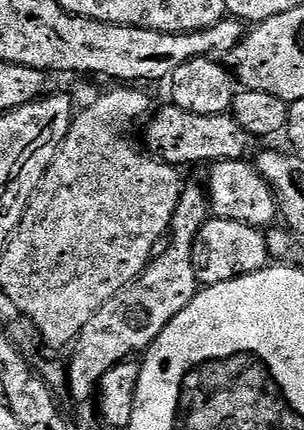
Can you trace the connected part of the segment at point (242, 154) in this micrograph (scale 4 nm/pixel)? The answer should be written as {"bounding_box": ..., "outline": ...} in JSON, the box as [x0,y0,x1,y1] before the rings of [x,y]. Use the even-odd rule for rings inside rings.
{"bounding_box":[143,106,254,166],"outline":[[[175,106],[167,107],[160,113],[157,111],[147,121],[148,129],[144,132],[143,147],[156,159],[173,166],[181,166],[180,164],[211,166],[223,160],[242,160],[249,155],[247,152],[254,144],[254,137],[246,130],[242,130],[242,126],[238,126],[238,122],[231,114],[203,116],[190,114]]]}

